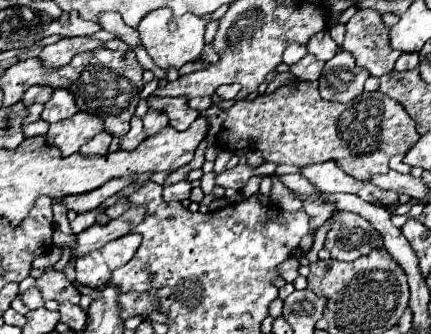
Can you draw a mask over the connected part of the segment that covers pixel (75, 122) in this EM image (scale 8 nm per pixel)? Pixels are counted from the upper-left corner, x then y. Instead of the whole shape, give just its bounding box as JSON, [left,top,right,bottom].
[46,112,104,156]

